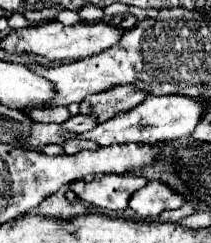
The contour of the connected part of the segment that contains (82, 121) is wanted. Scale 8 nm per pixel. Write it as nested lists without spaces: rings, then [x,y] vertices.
[[[76,115],[76,117],[70,117],[66,123],[62,123],[62,127],[66,127],[66,131],[74,131],[74,133],[90,131],[96,125],[98,125],[96,115]]]

